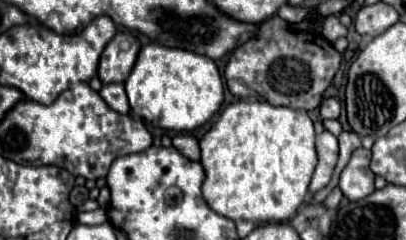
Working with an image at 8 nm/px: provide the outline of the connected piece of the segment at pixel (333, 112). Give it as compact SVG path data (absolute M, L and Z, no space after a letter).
M327 97L321 105L319 105L319 111L321 111L321 117L323 119L337 119L339 113L341 113L341 107L339 107L339 101L335 97Z

